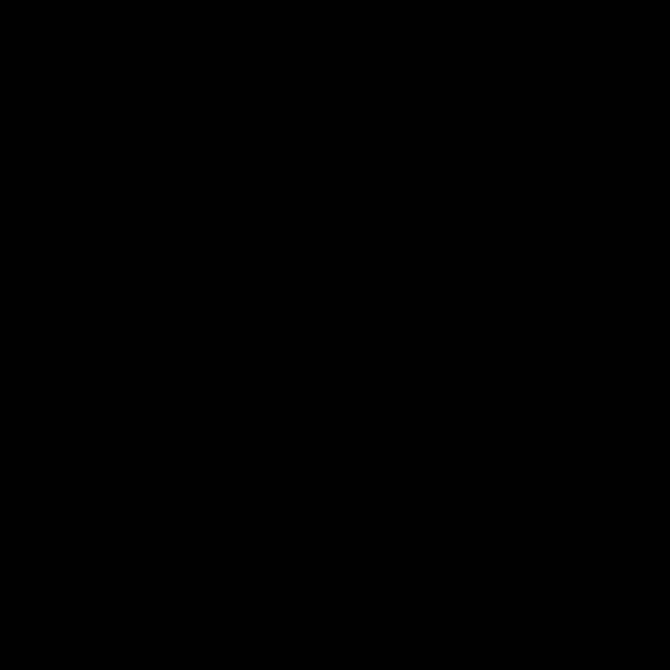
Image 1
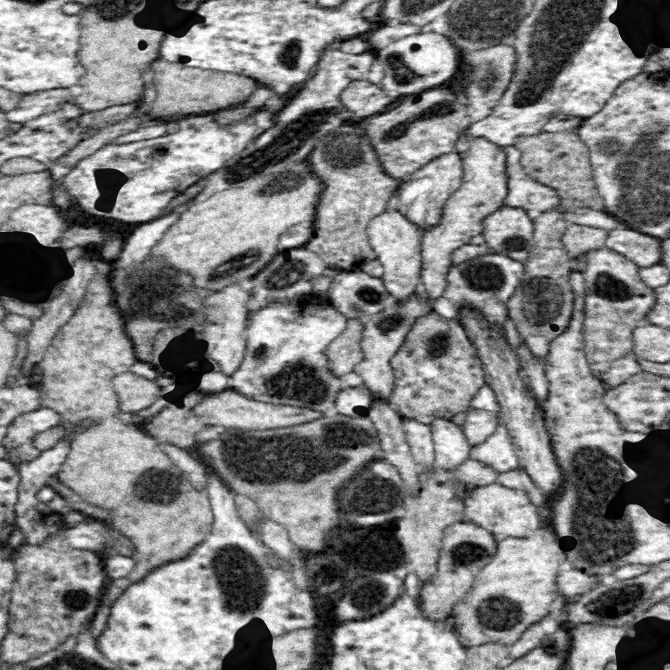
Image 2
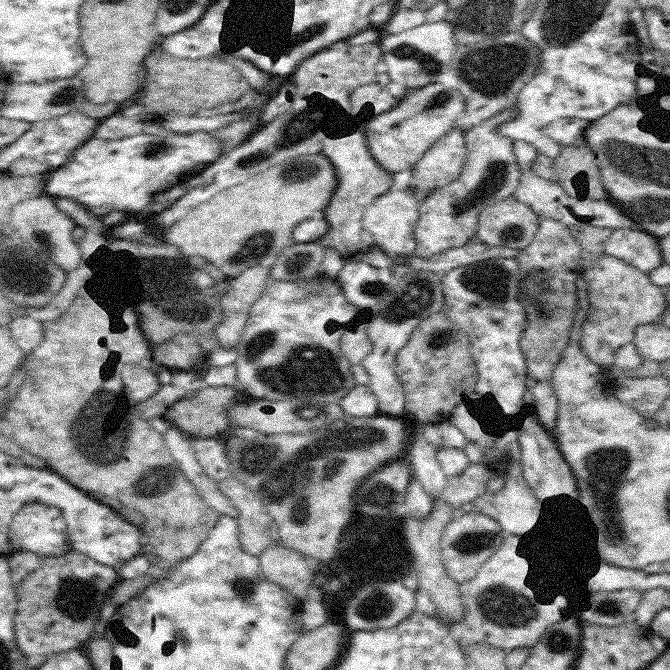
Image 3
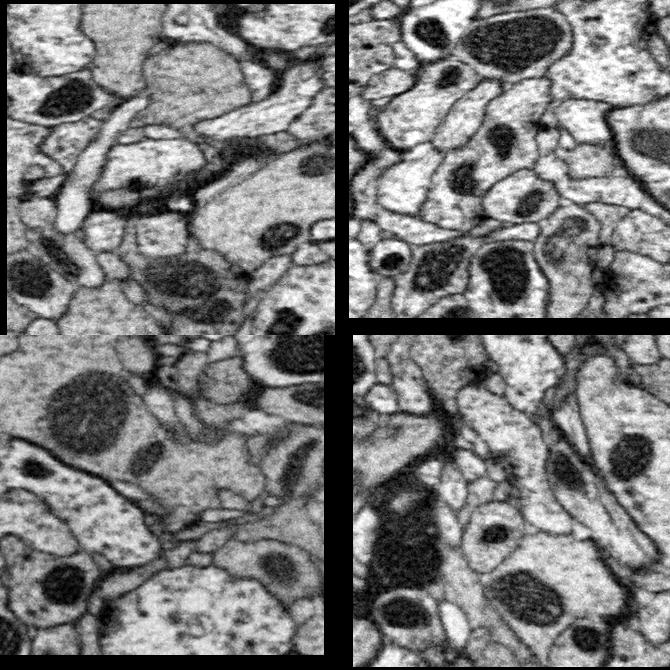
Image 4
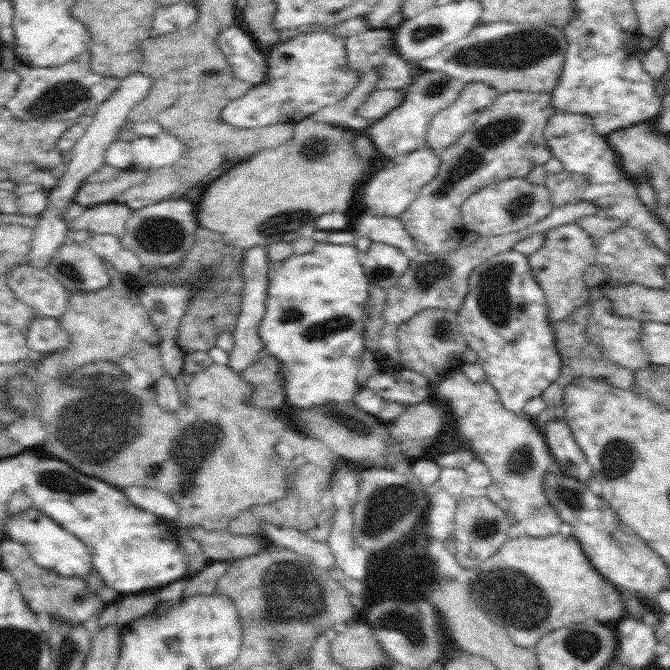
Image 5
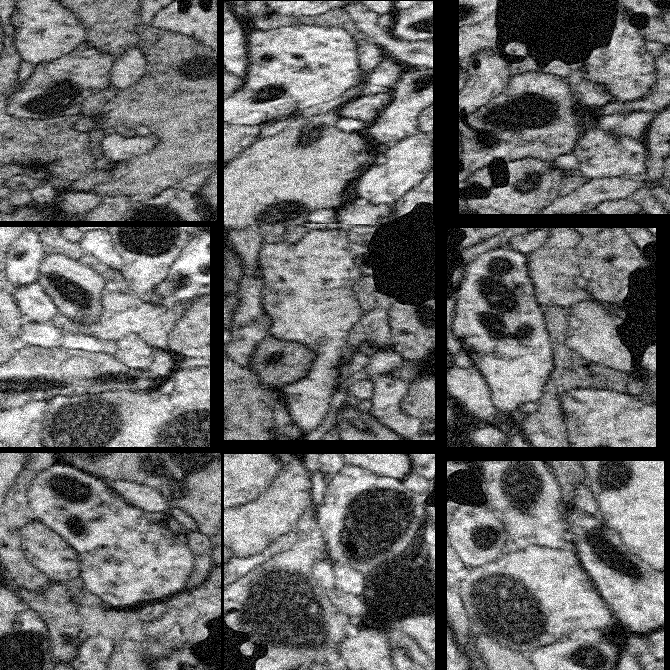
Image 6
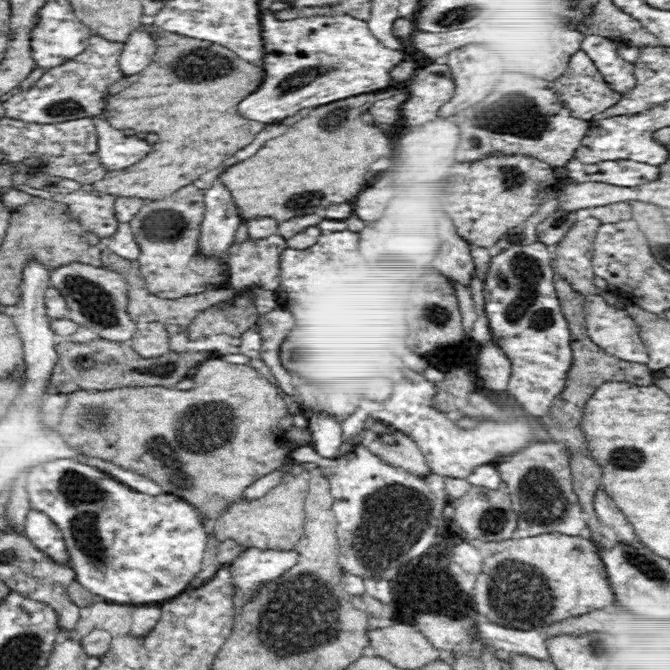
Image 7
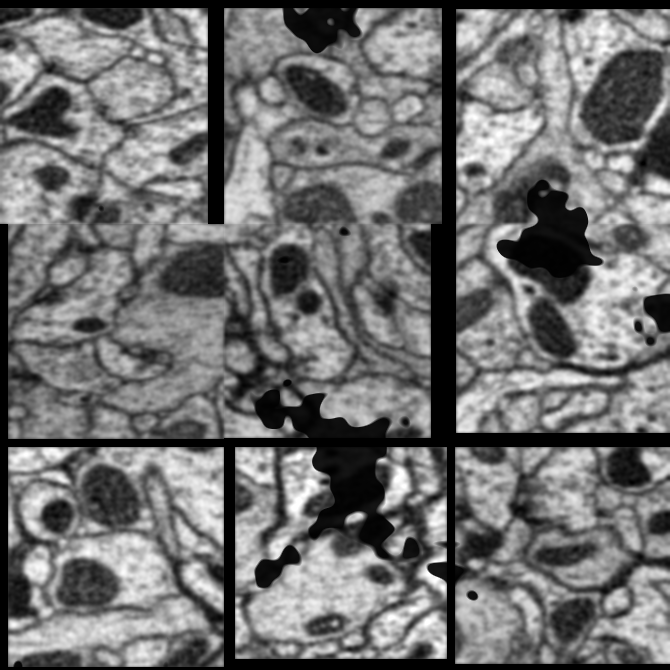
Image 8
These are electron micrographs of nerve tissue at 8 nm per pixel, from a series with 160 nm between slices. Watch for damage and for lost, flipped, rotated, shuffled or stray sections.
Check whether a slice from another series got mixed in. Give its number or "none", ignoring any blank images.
none

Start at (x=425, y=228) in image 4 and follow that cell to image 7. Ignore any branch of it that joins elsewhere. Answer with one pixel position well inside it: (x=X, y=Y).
(x=371, y=206)

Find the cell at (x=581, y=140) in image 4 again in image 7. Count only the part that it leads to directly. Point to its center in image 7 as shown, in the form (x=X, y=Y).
(x=623, y=173)

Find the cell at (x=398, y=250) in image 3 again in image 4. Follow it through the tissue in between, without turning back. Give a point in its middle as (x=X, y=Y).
(x=404, y=189)

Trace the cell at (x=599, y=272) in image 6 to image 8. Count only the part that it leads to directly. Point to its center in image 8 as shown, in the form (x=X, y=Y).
(x=389, y=265)

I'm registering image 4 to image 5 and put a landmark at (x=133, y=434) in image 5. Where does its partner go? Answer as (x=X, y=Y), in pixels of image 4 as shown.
(x=122, y=419)

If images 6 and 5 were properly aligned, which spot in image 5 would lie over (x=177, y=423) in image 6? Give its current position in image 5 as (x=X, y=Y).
(x=191, y=420)

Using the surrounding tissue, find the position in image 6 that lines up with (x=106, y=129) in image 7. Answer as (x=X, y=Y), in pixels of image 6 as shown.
(x=99, y=127)

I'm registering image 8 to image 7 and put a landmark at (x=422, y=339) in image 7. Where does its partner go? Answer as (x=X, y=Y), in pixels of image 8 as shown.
(x=653, y=556)

